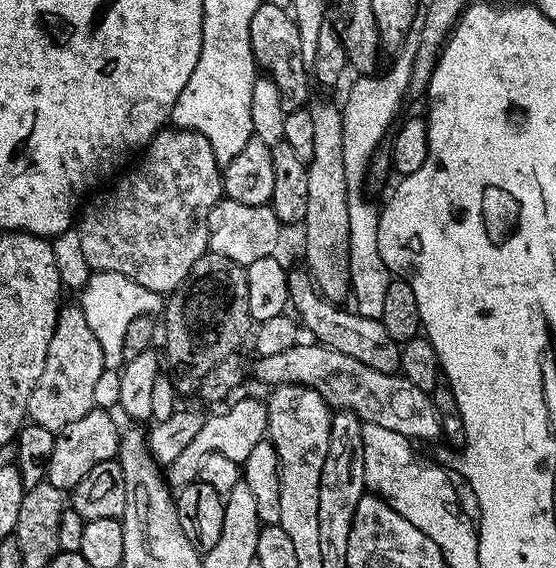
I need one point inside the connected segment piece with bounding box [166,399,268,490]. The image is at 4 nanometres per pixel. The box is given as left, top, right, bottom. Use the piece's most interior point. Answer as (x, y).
(236, 432)

